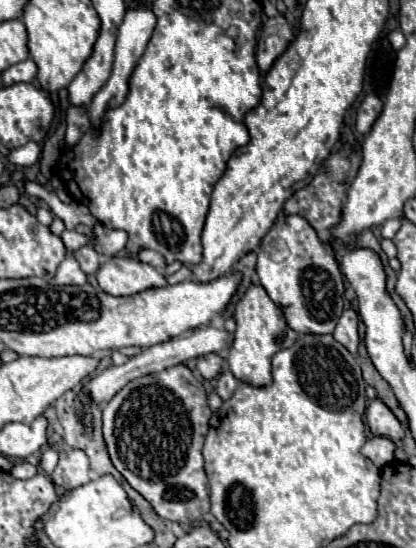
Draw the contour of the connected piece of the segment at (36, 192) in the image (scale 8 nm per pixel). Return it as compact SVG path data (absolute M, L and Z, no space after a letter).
M26 182L26 192L44 200L50 206L50 210L64 222L66 230L74 230L74 226L78 226L78 224L86 224L86 226L96 224L96 218L90 214L90 210L86 206L82 206L78 202L64 204L64 202L60 202L60 198L52 190L46 190L38 182Z

